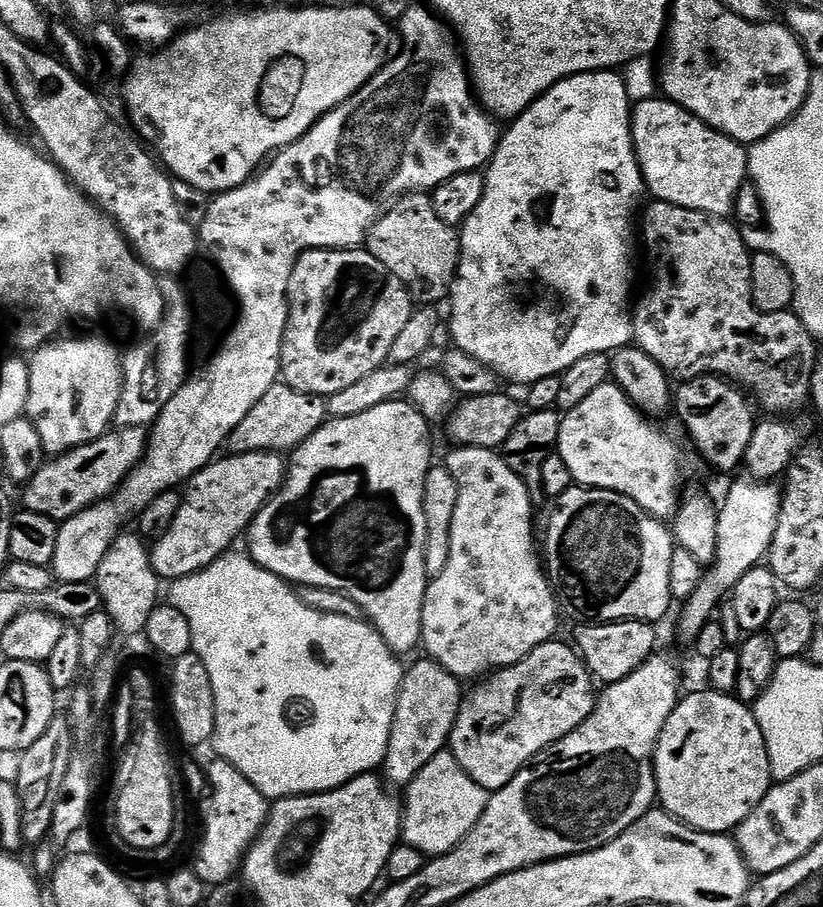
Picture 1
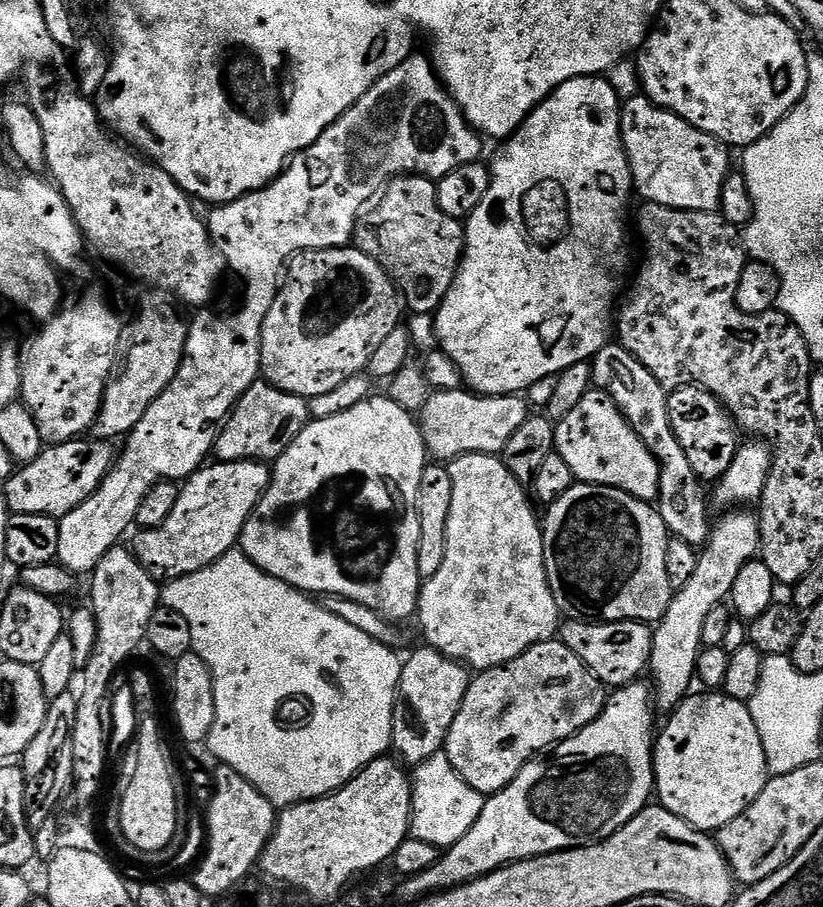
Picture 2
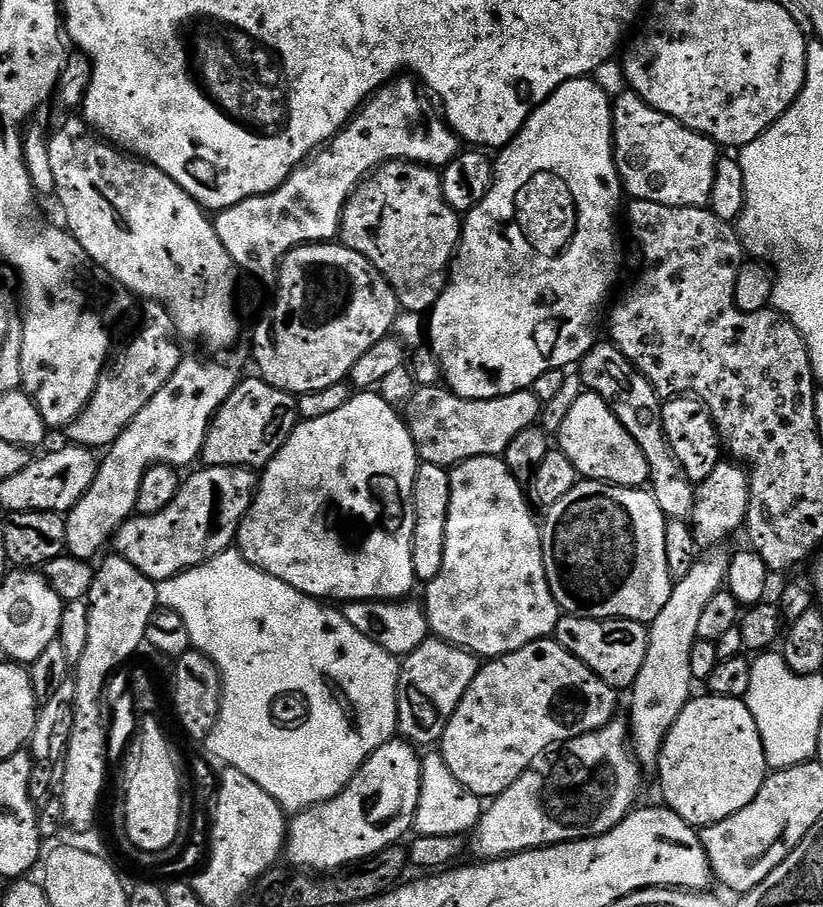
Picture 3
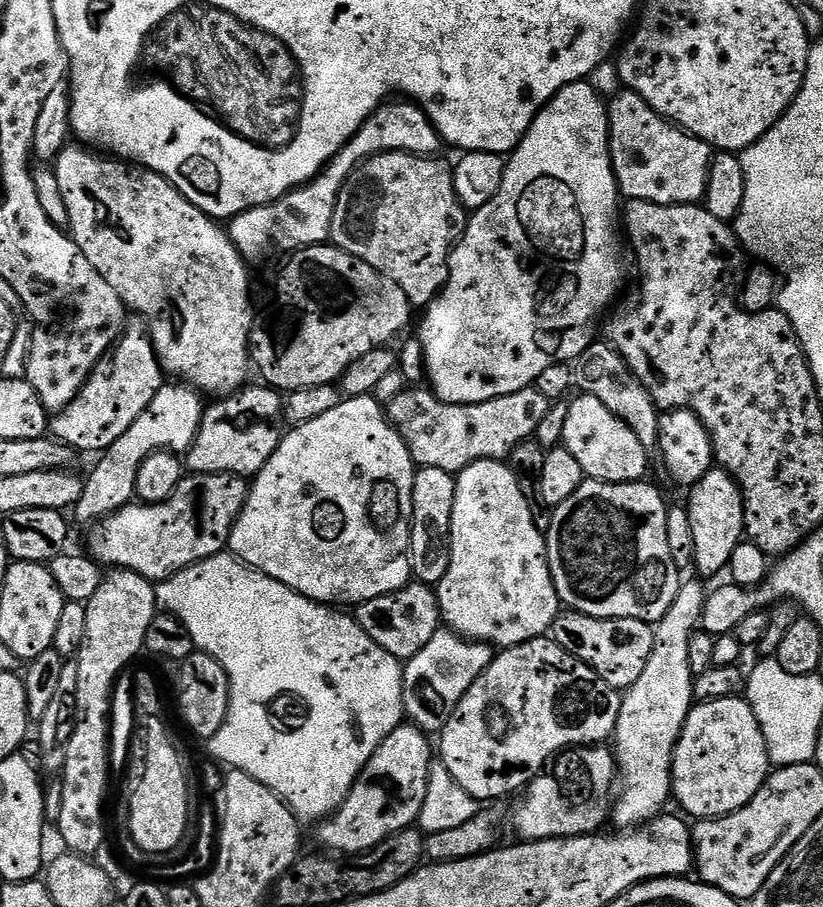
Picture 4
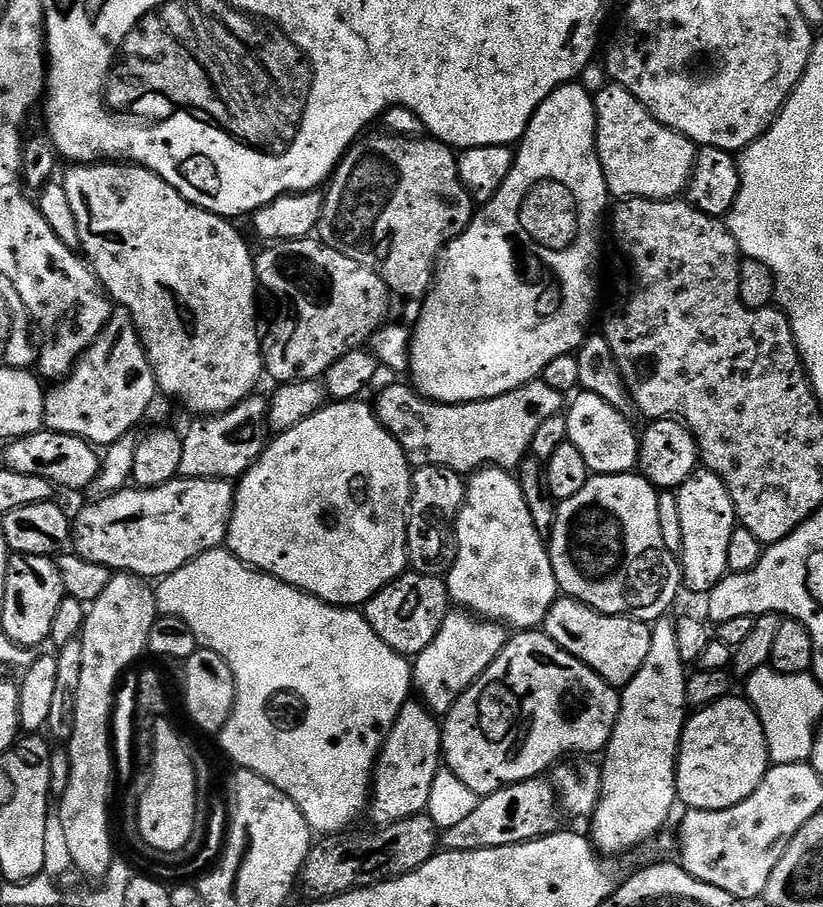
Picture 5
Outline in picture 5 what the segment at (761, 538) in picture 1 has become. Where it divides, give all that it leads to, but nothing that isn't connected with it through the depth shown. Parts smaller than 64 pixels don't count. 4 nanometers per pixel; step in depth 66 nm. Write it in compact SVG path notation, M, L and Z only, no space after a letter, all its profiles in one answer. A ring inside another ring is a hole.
M661 618L655 621L652 628L650 654L646 654L642 670L638 670L638 674L634 674L634 678L629 684L623 685L620 692L620 713L612 731L612 740L602 756L600 801L590 817L592 847L601 857L624 856L634 851L639 844L646 843L651 836L663 830L672 807L677 807L676 760L680 756L680 739L686 723L687 681L686 666L682 662L682 654L678 654L676 624L668 621L668 618Z

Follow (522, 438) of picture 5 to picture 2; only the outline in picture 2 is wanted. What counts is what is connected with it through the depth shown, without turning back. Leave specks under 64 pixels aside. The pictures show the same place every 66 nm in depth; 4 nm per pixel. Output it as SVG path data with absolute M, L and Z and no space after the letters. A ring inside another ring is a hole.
M468 390L433 391L418 412L418 423L427 455L436 462L451 462L475 452L487 456L503 453L506 442L529 415L530 405L520 394L482 396Z

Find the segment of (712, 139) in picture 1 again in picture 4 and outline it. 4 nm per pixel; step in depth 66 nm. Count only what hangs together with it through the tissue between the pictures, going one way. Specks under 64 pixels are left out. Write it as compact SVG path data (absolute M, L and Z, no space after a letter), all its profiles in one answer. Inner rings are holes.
M621 90L607 101L608 154L616 175L616 187L621 197L628 200L645 200L651 204L694 204L703 201L708 185L708 167L712 164L712 145L683 128L677 128L671 120L665 120L636 92Z

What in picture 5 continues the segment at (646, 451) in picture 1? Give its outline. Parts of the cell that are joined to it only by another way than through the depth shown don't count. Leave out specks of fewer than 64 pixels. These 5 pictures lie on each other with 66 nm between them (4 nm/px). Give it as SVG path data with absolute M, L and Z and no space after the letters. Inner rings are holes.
M581 391L571 397L566 415L568 417L567 443L574 445L578 449L578 454L582 454L589 473L613 476L632 472L637 467L640 451L638 432L637 429L632 429L632 424L623 411L616 409L597 394Z

